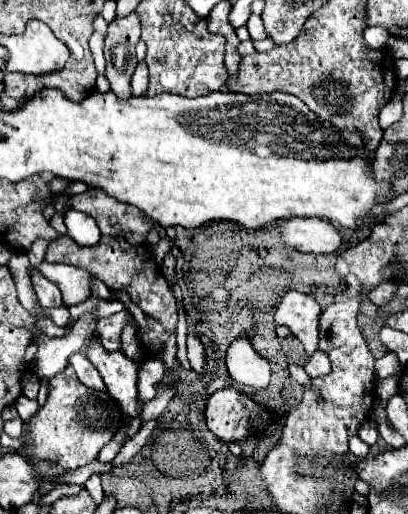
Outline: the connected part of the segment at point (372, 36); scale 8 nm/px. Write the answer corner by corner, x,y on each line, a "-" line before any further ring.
374,26
372,29
370,27
366,27
364,29
364,41
366,41
366,45
370,47
370,49
378,49
380,45
376,45
376,43
384,43
384,47
386,47
386,39
390,37
390,33
386,33
384,31
384,27
382,26

